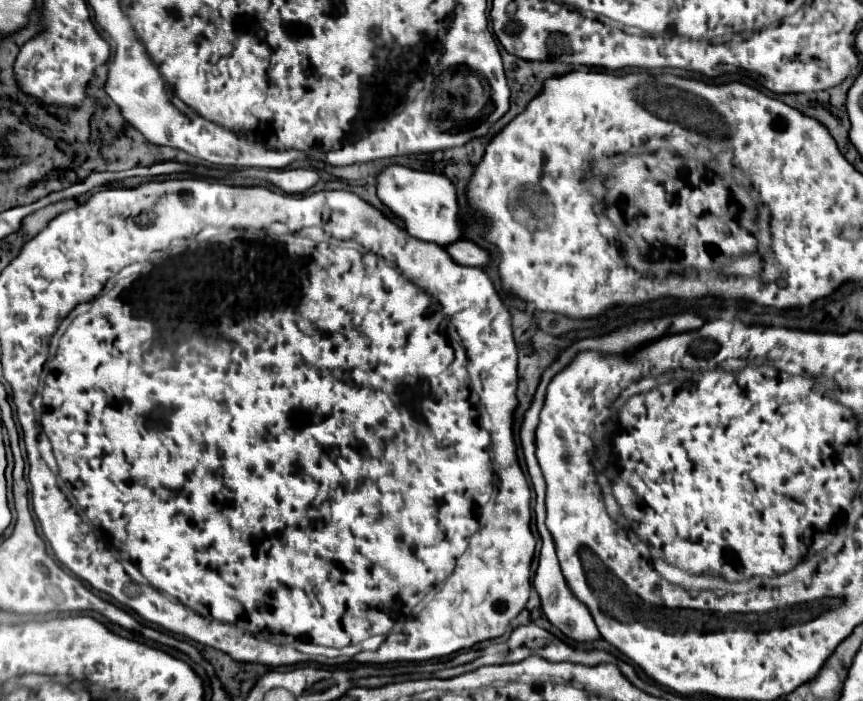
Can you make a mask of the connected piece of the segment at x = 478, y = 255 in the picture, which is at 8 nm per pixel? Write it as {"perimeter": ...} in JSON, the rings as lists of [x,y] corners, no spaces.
{"perimeter":[[[456,240],[444,248],[452,256],[452,260],[456,260],[462,266],[486,266],[488,264],[488,254],[472,242]]]}

